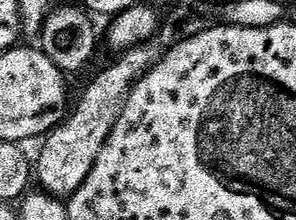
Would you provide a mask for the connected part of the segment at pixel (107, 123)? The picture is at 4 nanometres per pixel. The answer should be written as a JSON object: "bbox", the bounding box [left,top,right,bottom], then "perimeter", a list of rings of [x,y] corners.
{"bbox":[34,46,158,198],"perimeter":[[[141,46],[132,48],[128,52],[121,52],[115,57],[113,64],[108,64],[92,81],[88,84],[88,89],[80,96],[80,101],[76,104],[76,109],[61,122],[60,125],[53,127],[51,131],[43,137],[44,145],[40,148],[40,157],[34,160],[34,180],[43,191],[50,196],[57,198],[71,198],[74,193],[82,186],[82,182],[86,182],[86,178],[90,174],[90,170],[96,161],[96,155],[99,154],[100,148],[106,142],[106,138],[110,134],[110,130],[114,126],[114,122],[118,118],[120,108],[132,87],[158,59],[158,52],[152,49],[152,46]]]}

